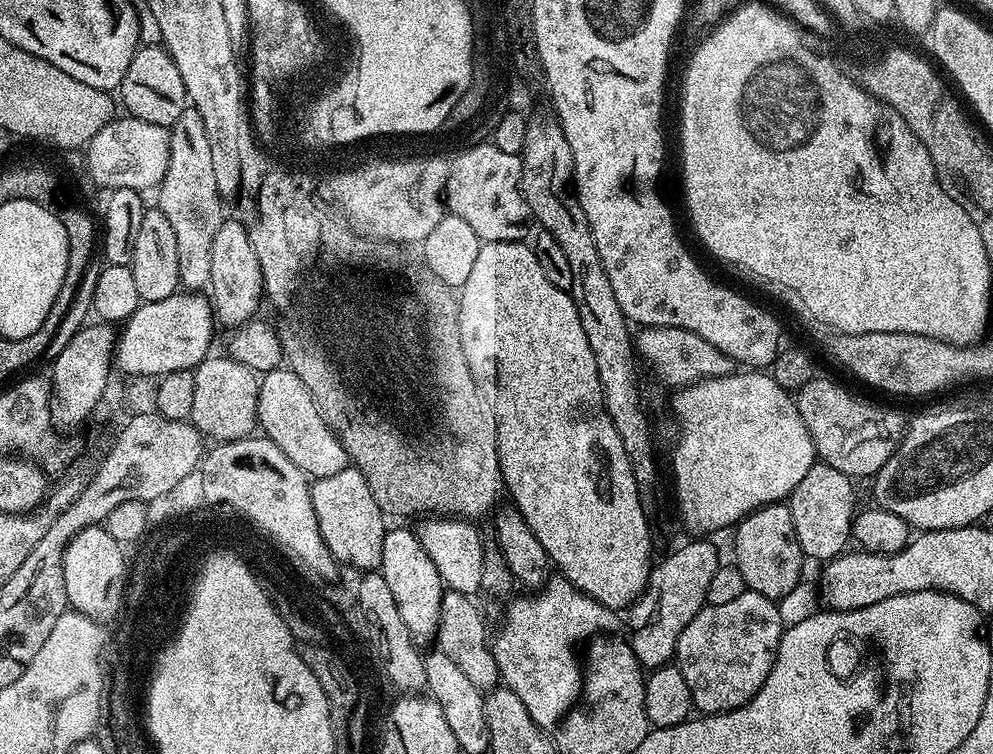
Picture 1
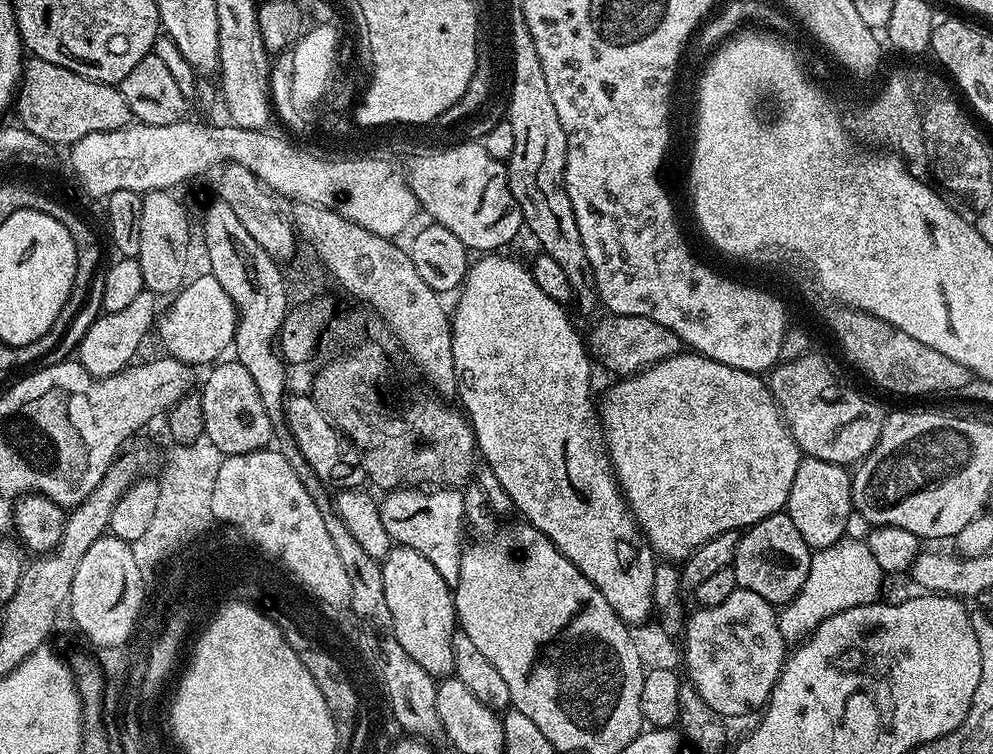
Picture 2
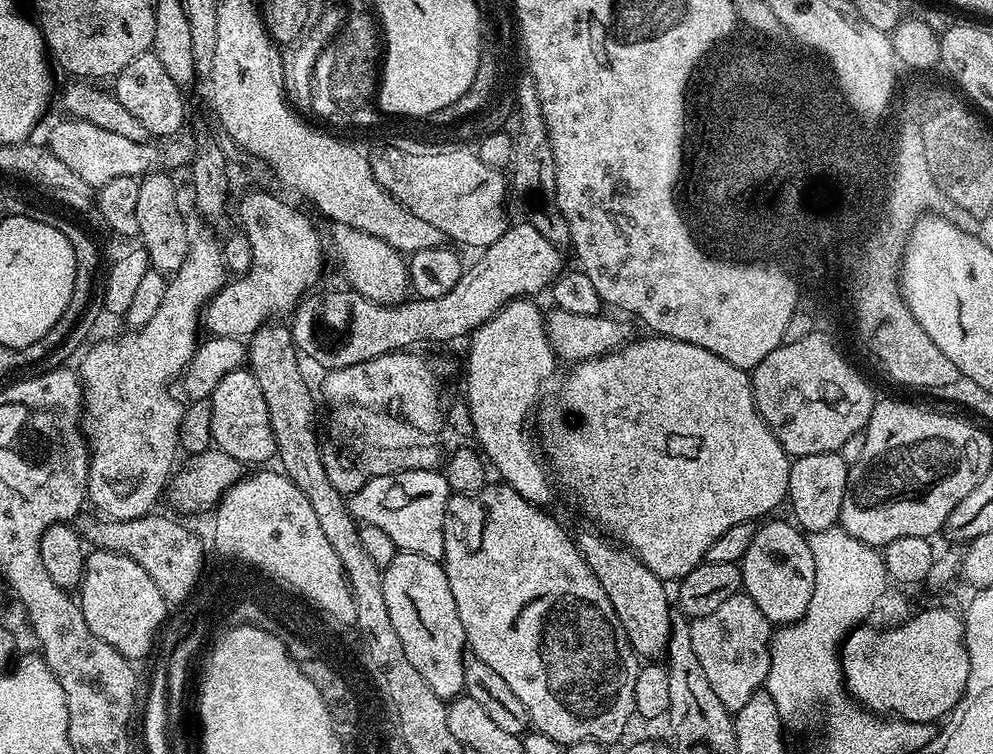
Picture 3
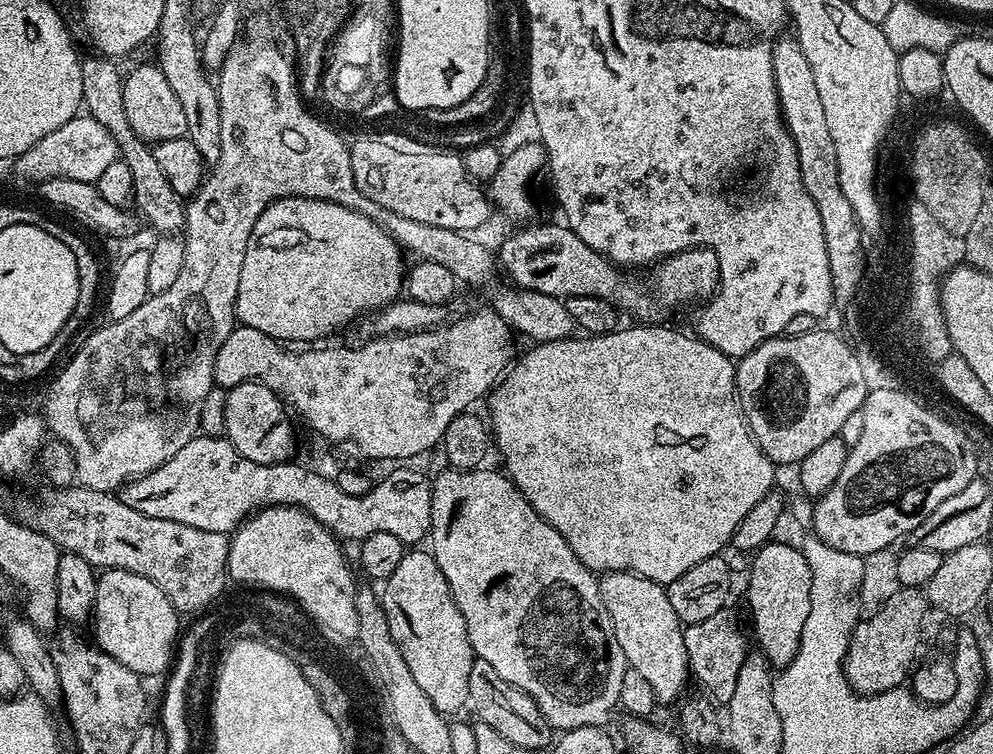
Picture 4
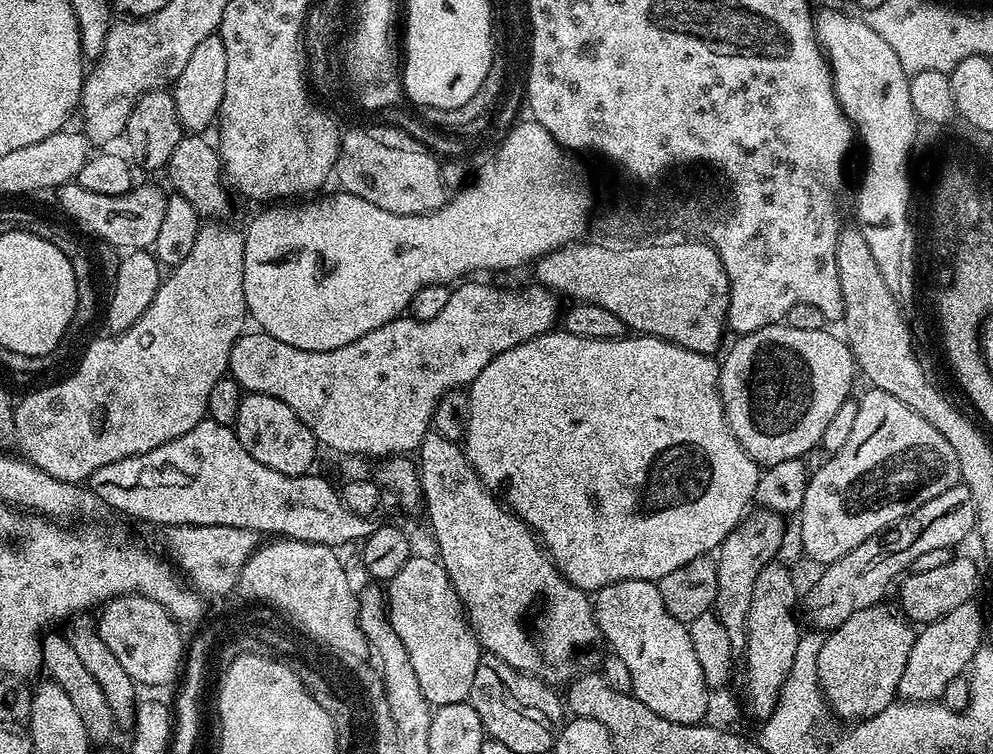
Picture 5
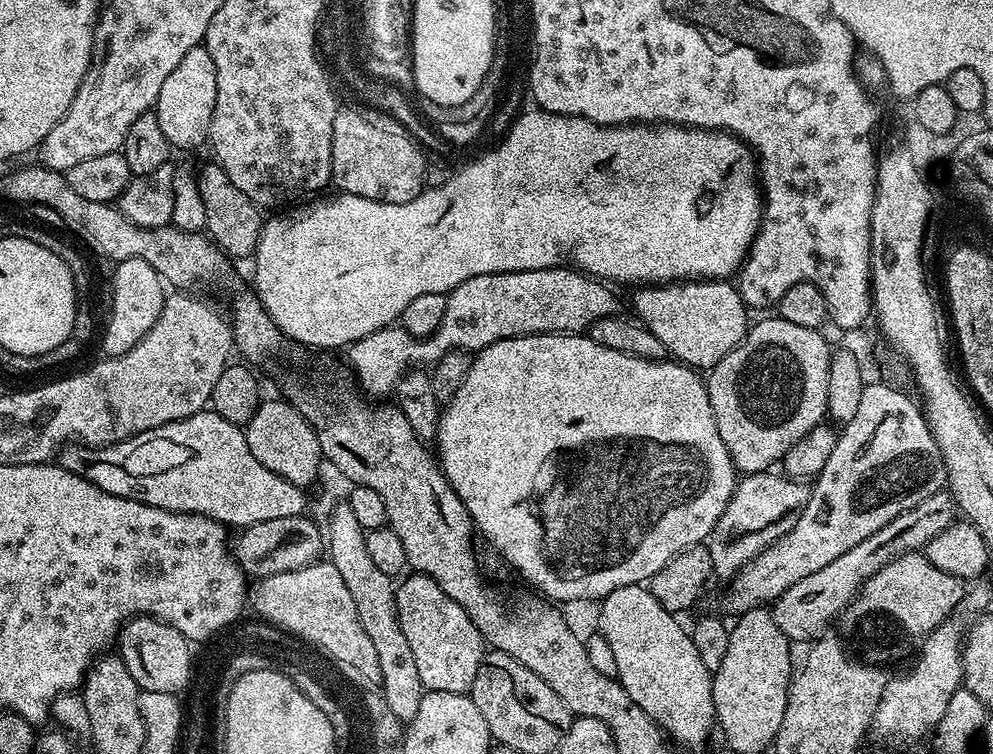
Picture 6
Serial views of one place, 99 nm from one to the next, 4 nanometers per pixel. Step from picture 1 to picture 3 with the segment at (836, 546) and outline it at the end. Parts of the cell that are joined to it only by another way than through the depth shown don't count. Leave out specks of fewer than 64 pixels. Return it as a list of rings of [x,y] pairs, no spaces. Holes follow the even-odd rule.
[[[840,452],[806,454],[791,461],[790,482],[786,497],[787,507],[792,507],[791,519],[805,533],[821,532],[837,527],[840,518],[842,498],[848,489],[849,461],[843,460]]]

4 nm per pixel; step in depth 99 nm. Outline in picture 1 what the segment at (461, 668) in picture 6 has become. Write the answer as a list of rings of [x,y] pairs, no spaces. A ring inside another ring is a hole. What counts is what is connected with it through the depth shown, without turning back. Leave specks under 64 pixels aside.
[[[389,527],[385,531],[382,562],[378,571],[386,578],[386,586],[390,586],[394,602],[398,602],[398,614],[402,614],[402,622],[406,622],[406,630],[410,630],[413,640],[431,641],[438,630],[440,607],[446,585],[434,562],[430,562],[430,554],[426,554],[419,535],[413,529],[411,532],[408,528]]]

